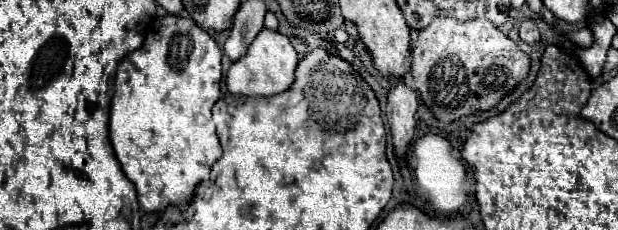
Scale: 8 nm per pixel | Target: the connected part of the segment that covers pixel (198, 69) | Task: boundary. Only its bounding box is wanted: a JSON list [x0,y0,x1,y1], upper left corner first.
[109,16,221,214]

